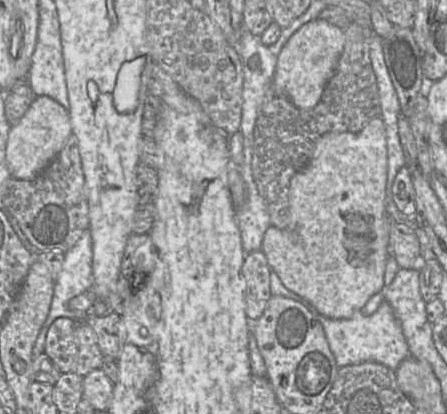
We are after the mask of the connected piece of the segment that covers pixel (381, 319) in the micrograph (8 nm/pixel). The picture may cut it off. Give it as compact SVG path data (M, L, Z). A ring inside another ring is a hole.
M273 270L270 272L270 289L273 296L282 296L300 302L321 323L339 368L362 362L377 362L396 371L400 363L410 356L401 323L393 308L385 300L374 314L365 315L362 311L358 311L349 319L334 320L321 315L307 299L288 290Z

